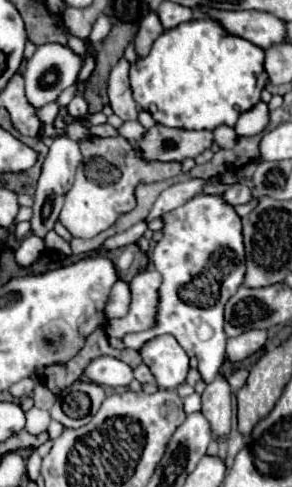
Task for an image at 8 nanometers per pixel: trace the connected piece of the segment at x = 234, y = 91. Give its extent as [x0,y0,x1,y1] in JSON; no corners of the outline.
[130,19,268,129]

